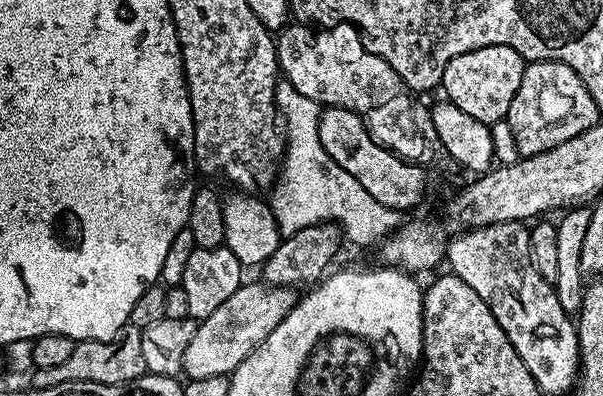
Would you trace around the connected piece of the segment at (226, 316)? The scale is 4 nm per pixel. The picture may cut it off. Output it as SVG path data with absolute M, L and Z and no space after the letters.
M247 281L212 316L201 319L198 322L196 332L188 343L188 349L184 352L184 364L182 369L187 379L203 378L204 376L227 376L245 358L251 354L257 346L264 344L268 336L288 316L288 312L294 306L296 294L288 286L272 286L263 284L261 281Z

